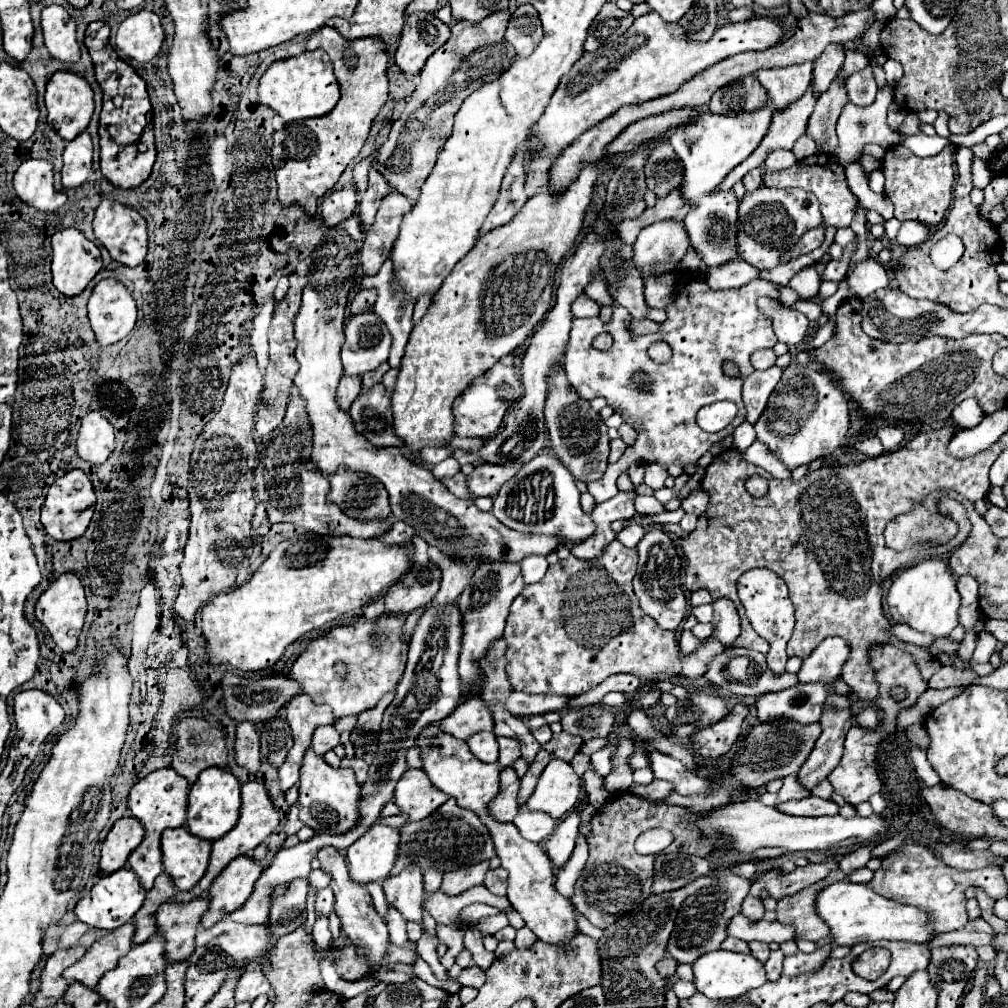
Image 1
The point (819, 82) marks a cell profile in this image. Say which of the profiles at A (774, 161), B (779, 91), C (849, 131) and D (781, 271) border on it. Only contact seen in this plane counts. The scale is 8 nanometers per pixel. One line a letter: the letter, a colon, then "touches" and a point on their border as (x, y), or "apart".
A: apart
B: touches (812, 73)
C: apart
D: apart

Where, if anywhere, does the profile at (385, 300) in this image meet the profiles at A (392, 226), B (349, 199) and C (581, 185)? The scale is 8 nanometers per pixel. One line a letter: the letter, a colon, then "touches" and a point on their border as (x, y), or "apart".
A: touches (379, 269)
B: apart
C: touches (405, 346)

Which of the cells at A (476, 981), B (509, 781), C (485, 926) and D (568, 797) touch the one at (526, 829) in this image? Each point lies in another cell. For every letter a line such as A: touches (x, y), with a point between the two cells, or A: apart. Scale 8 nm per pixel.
A: apart
B: touches (515, 815)
C: apart
D: touches (542, 811)

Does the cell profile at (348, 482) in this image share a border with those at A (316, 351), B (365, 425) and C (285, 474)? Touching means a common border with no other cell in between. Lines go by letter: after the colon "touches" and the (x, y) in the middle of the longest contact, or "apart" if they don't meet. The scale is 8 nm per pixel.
A: touches (369, 474)
B: apart
C: touches (347, 513)

